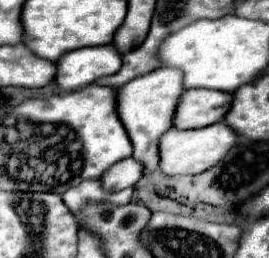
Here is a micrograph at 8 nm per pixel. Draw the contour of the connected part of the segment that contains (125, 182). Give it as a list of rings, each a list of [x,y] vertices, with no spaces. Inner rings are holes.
[[[125,158],[117,164],[111,166],[111,170],[107,170],[103,174],[103,188],[105,190],[123,190],[123,188],[129,188],[129,186],[135,186],[137,180],[145,174],[145,168],[143,164],[139,164],[135,158]]]

